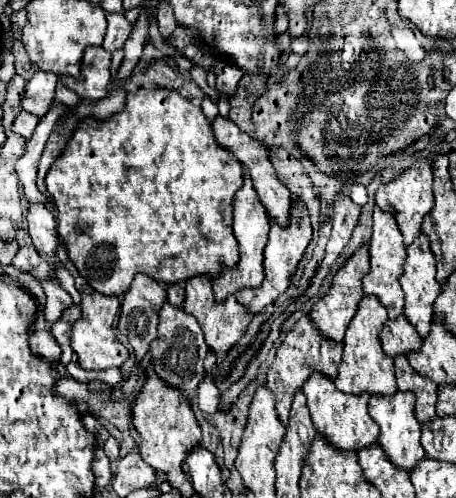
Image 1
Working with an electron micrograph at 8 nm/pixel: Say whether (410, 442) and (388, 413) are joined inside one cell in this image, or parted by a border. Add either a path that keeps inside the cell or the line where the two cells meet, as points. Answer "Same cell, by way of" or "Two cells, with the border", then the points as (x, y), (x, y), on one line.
Same cell, by way of (394, 435), (391, 417)

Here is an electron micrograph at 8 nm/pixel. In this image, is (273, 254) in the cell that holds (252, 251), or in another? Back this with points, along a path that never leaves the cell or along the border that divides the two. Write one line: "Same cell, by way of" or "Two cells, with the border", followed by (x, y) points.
Two cells, with the border (235, 294), (238, 294), (240, 289), (246, 287), (259, 287), (264, 280), (263, 254), (269, 237), (270, 220)

